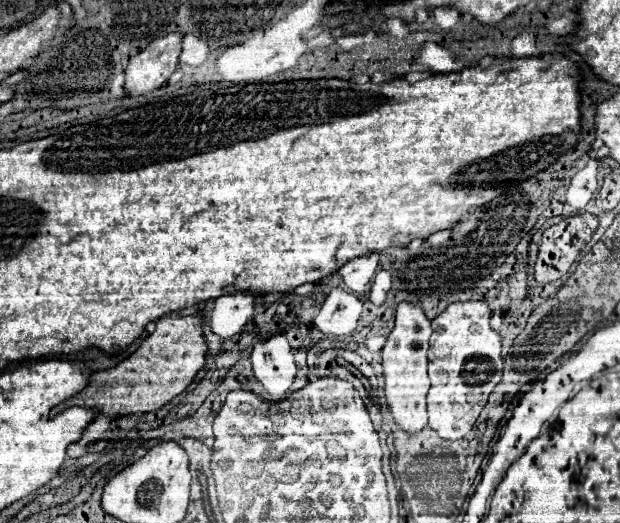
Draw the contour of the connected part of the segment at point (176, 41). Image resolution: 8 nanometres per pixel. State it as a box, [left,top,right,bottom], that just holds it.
[124,32,182,96]

